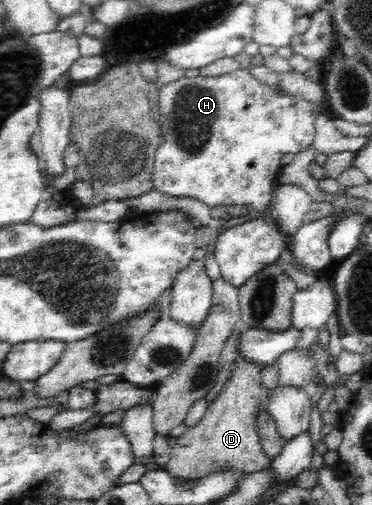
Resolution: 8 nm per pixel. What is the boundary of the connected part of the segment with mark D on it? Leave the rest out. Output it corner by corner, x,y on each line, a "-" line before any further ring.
238,355
235,367
222,390
208,405
201,422
188,428
171,449
164,469
176,480
197,480
215,470
238,470
241,474
259,472
270,466
271,460
262,451
257,418
262,409
268,408
271,390
263,384
261,368

